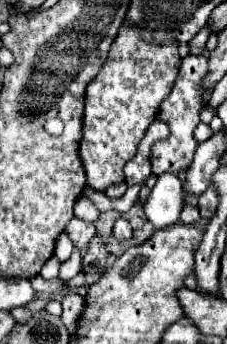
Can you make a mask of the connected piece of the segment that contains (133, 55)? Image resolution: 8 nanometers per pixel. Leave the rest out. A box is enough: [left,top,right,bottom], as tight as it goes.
[80,26,178,192]

